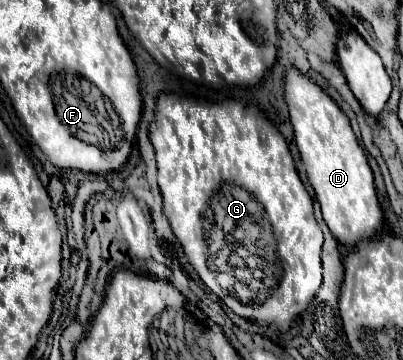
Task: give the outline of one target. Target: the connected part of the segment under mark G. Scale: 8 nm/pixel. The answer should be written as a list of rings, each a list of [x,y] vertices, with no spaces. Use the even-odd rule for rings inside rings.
[[[162,93],[150,125],[150,143],[158,161],[158,185],[164,199],[162,211],[204,285],[212,291],[212,279],[216,279],[224,291],[240,295],[244,303],[256,299],[256,321],[274,323],[280,331],[288,331],[292,319],[308,307],[322,285],[322,231],[314,219],[312,199],[298,177],[280,129],[258,105],[234,99],[210,103],[176,93]],[[252,279],[256,279],[256,295],[248,289],[252,287]]]

